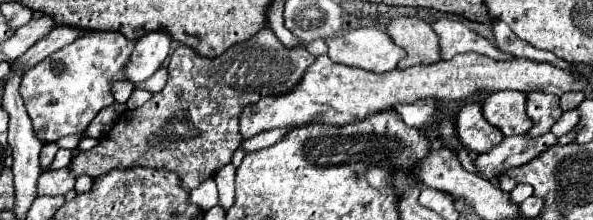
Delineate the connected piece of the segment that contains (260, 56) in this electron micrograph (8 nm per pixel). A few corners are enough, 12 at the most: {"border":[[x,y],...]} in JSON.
{"border":[[267,27],[207,59],[177,47],[163,91],[71,165],[153,167],[191,191],[223,169],[247,105],[315,61]]}

